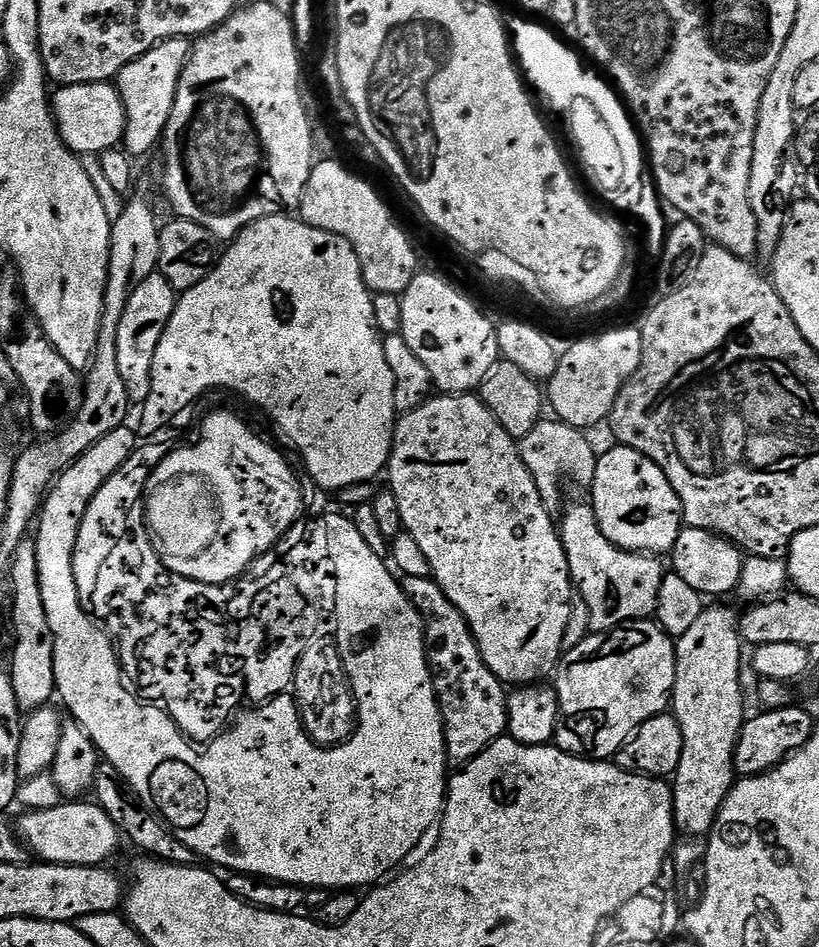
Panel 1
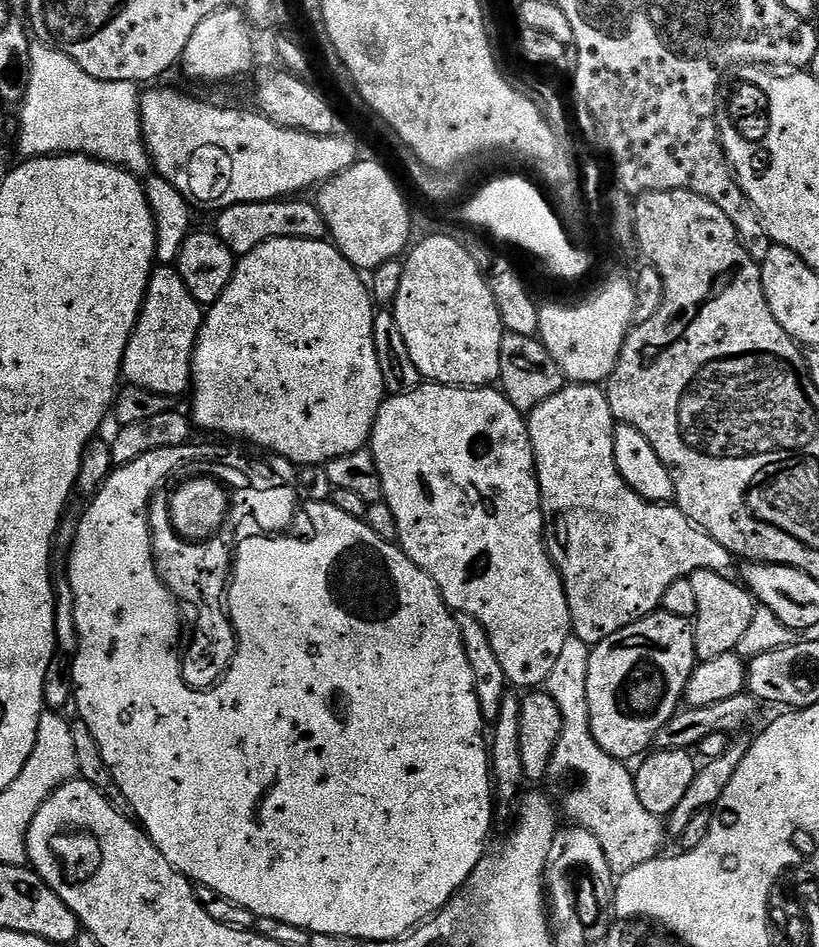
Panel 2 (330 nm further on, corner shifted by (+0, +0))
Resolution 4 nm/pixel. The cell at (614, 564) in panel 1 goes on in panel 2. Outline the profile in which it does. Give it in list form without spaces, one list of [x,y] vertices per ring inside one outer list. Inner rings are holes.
[[[569,383],[561,388],[558,394],[554,394],[554,398],[546,398],[546,402],[542,402],[542,406],[527,413],[526,423],[528,437],[532,443],[532,453],[536,459],[536,477],[540,483],[540,505],[544,511],[548,555],[552,557],[553,564],[560,571],[560,577],[564,580],[566,598],[572,615],[572,630],[574,635],[582,638],[582,642],[586,642],[589,646],[598,645],[606,638],[610,638],[610,634],[618,634],[618,630],[626,630],[626,626],[646,618],[663,605],[666,590],[670,590],[673,582],[689,579],[695,572],[713,572],[727,580],[739,581],[741,579],[741,565],[738,563],[737,557],[733,556],[730,550],[726,550],[726,546],[714,542],[714,538],[710,538],[710,534],[706,534],[696,524],[692,524],[690,518],[686,518],[686,514],[682,514],[682,510],[677,508],[675,503],[655,504],[652,500],[642,498],[622,478],[614,458],[614,434],[618,421],[612,416],[608,394],[603,387],[594,384]]]

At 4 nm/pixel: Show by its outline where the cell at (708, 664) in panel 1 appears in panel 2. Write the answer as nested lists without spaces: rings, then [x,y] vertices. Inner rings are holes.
[[[695,572],[690,579],[694,582],[694,594],[698,598],[698,614],[694,618],[697,661],[734,652],[754,618],[757,599],[743,583],[727,580],[713,572]]]

